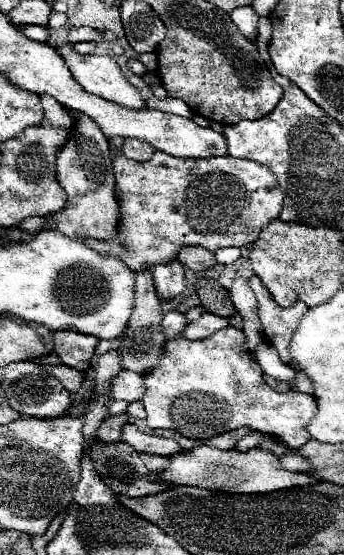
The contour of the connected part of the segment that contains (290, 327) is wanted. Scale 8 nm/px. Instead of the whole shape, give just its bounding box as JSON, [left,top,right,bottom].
[255,291,309,365]

